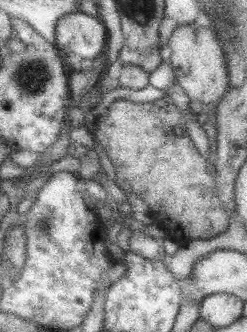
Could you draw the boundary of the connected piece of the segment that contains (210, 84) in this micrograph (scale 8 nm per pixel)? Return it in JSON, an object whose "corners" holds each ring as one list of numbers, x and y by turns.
{"corners":[[202,18,190,24,176,25,170,32,167,45,171,49,170,64,177,78,177,84,183,88,189,100,207,104,206,111,226,92,228,75,225,67,225,54,220,47,212,28]]}

